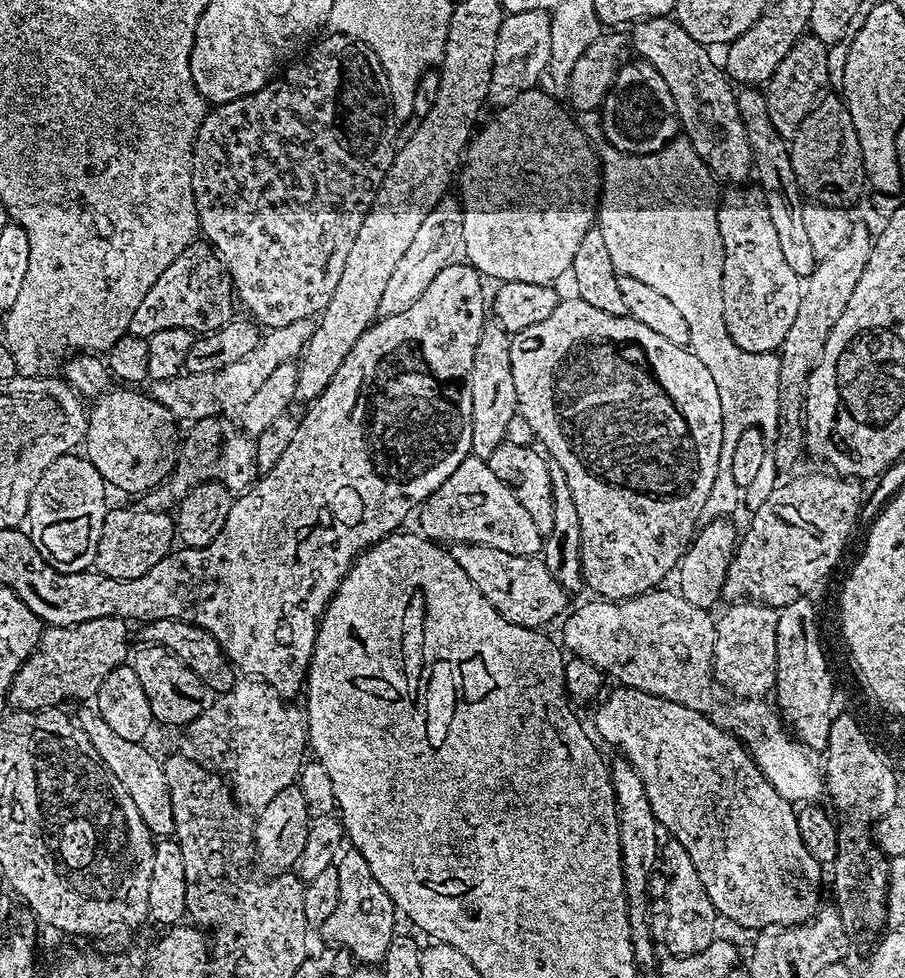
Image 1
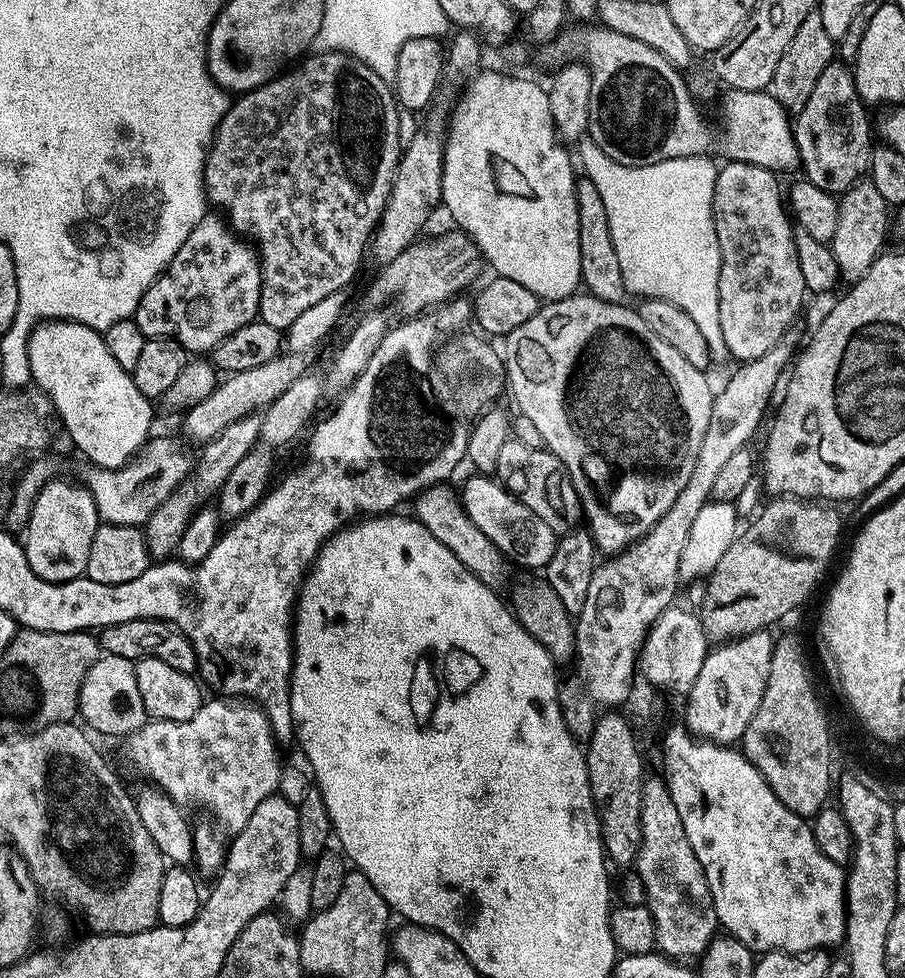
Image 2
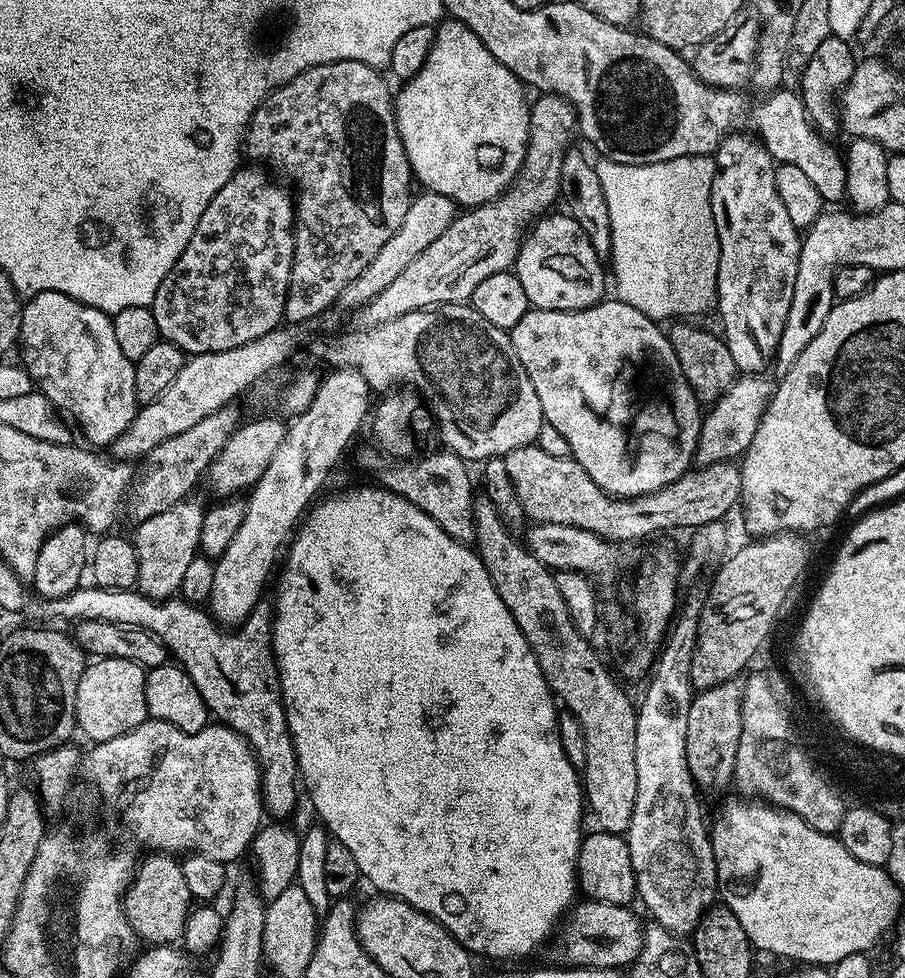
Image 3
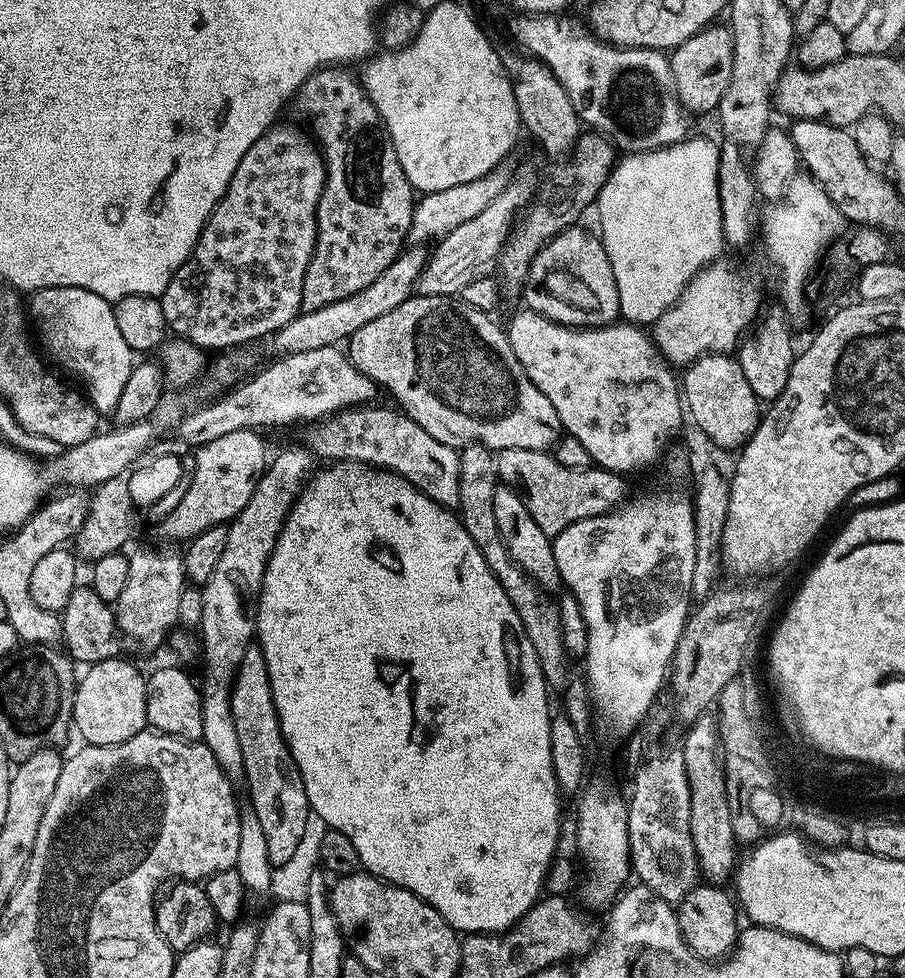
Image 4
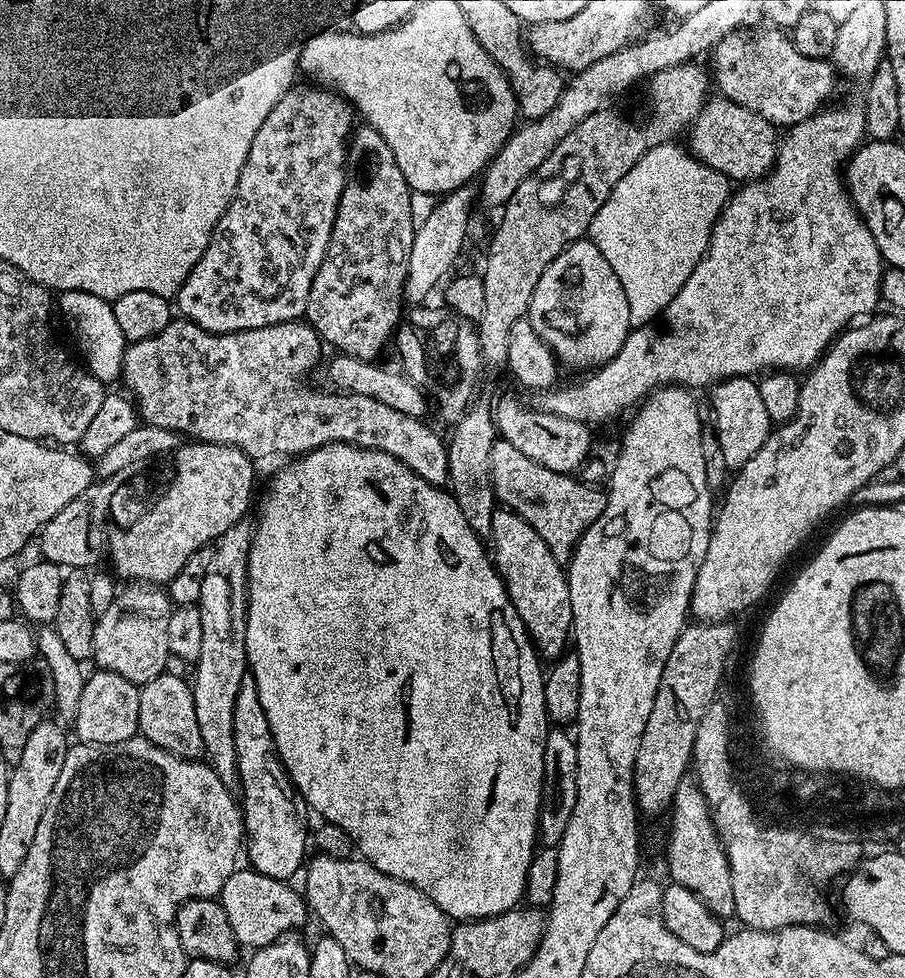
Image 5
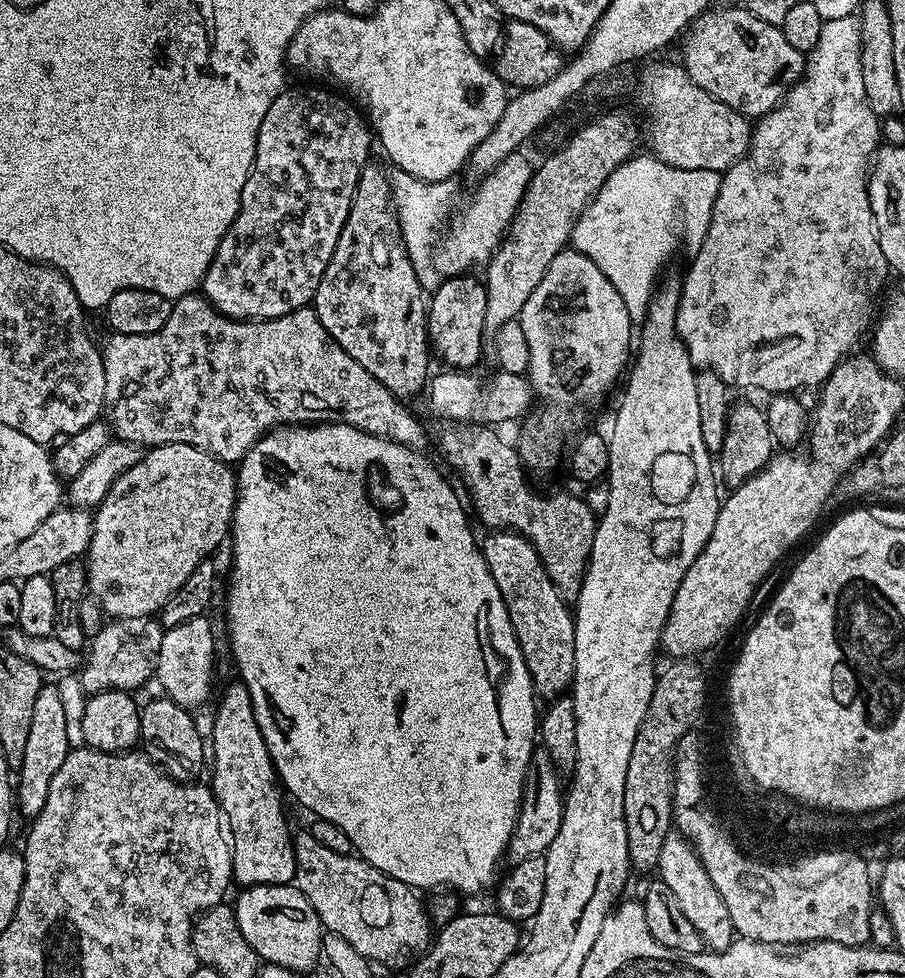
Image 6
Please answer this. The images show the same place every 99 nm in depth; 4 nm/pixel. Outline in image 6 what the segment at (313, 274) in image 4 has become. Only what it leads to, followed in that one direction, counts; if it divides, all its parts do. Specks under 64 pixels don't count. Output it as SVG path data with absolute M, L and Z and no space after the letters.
M369 162L358 178L346 226L338 234L334 254L322 274L322 282L318 282L311 307L316 309L318 322L326 326L326 334L358 366L370 370L386 390L398 398L419 397L430 379L425 296L400 237L400 219L392 203L389 173Z

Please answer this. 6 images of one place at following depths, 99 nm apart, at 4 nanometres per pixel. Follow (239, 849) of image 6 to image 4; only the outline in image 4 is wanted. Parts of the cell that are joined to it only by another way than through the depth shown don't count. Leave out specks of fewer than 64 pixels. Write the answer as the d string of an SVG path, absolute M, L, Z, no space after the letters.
M259 646L248 647L236 668L232 682L232 713L234 726L238 730L238 746L242 746L247 795L262 822L262 834L266 834L266 851L270 854L270 862L274 866L288 864L295 858L304 840L310 809L306 786L302 786L300 771L288 752L288 744L280 729L270 690L270 674Z

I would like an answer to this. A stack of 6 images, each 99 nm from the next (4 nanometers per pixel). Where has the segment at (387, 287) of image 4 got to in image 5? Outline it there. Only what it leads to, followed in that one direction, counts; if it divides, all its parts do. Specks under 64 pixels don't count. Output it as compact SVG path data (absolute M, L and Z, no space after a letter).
M468 186L455 188L443 198L437 199L440 201L427 209L426 222L415 225L416 233L408 255L408 279L404 281L402 289L407 303L408 300L410 302L409 305L416 306L427 301L424 299L435 290L436 283L440 279L443 281L453 271L451 268L455 266L456 258L464 246L464 239L468 236L468 215L472 212L472 196L474 200L473 189L472 192L470 189Z

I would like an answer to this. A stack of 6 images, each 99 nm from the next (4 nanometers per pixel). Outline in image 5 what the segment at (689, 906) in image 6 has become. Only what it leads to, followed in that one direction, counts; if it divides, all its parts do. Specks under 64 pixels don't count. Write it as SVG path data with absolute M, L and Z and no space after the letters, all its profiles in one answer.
M685 778L678 786L672 799L671 816L672 829L668 832L668 872L672 875L669 876L671 883L686 886L686 890L696 895L713 916L721 920L727 919L727 916L733 917L736 907L734 906L734 882L730 882L730 866L722 842L712 825L712 815L708 810L706 798L695 779Z

